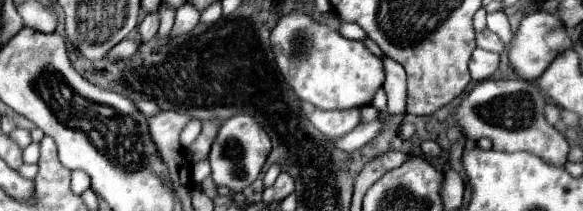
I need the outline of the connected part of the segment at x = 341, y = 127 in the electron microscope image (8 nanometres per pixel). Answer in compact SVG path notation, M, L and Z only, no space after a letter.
M302 103L302 109L308 121L328 139L340 139L360 125L360 107L352 107L346 111L322 111L314 105Z

